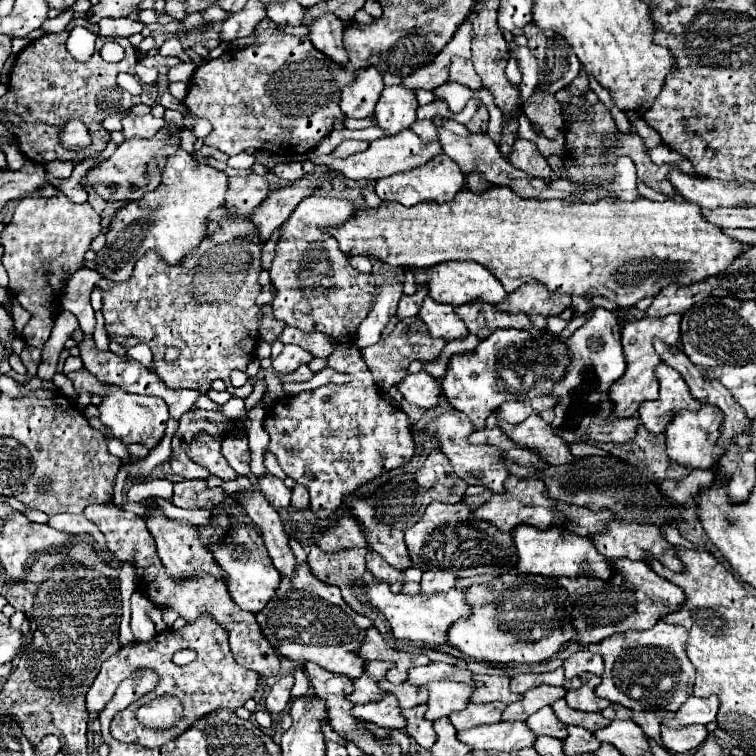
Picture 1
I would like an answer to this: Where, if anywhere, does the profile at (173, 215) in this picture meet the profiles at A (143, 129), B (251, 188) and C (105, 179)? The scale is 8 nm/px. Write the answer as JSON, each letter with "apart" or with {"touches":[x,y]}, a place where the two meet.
{"A":"apart","B":{"touches":[225,192]},"C":{"touches":[160,180]}}

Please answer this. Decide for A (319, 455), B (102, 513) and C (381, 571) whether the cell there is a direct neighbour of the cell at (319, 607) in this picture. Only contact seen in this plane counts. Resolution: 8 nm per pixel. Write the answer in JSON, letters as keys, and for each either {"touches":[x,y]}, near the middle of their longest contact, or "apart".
{"A":"apart","B":{"touches":[265,637]},"C":"apart"}

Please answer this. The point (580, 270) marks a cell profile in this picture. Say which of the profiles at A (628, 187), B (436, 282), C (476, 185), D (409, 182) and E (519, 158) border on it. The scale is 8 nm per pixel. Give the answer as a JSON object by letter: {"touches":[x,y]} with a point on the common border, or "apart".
{"A":{"touches":[629,200]},"B":{"touches":[465,260]},"C":{"touches":[474,192]},"D":{"touches":[423,201]},"E":"apart"}

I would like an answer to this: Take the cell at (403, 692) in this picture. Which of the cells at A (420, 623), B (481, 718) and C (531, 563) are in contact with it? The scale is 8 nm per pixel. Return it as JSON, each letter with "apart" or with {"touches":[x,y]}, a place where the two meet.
{"A":"apart","B":"apart","C":"apart"}

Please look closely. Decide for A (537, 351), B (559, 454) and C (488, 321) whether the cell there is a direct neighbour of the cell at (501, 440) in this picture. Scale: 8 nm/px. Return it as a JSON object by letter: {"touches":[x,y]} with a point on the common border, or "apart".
{"A":{"touches":[486,420]},"B":{"touches":[507,434]},"C":"apart"}

